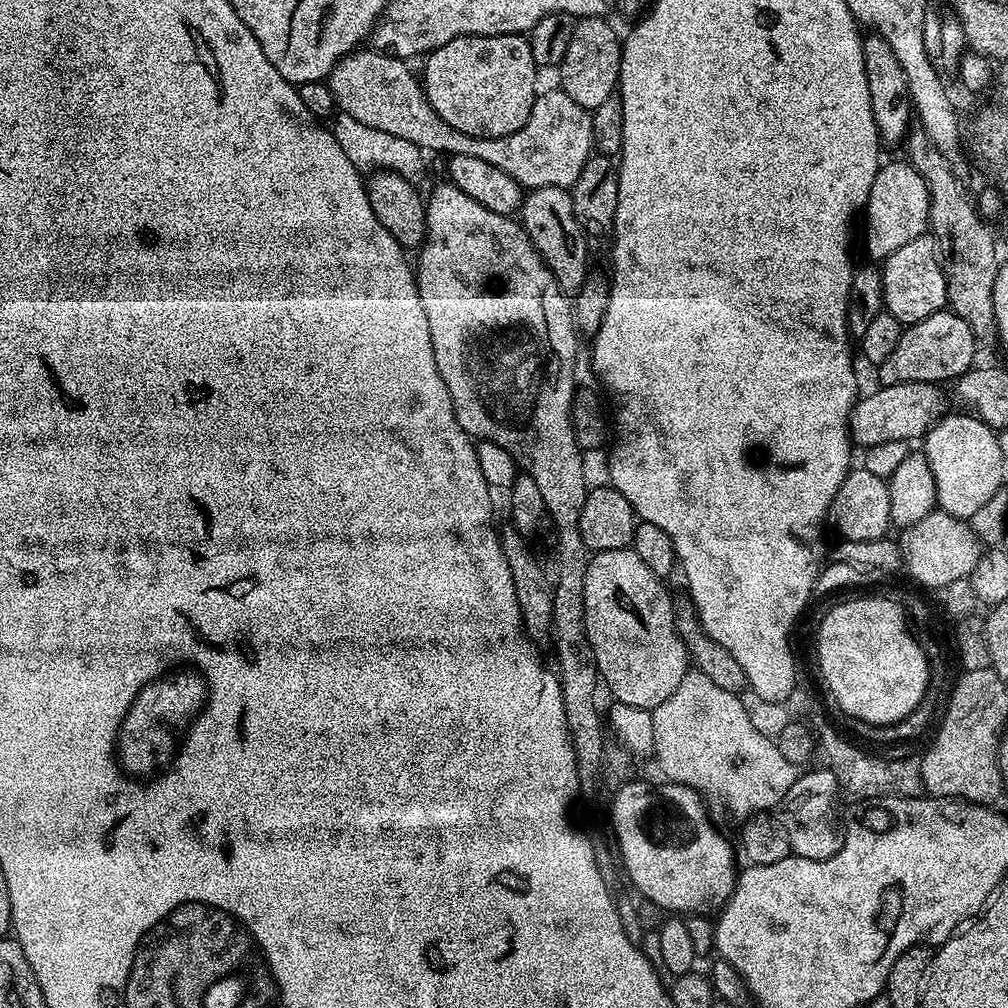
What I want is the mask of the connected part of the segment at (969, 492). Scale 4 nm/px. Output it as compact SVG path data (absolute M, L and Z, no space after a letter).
M945 415L928 429L922 440L924 443L922 454L927 458L930 470L934 474L939 511L949 512L965 522L971 521L972 516L977 514L978 510L982 510L996 492L1001 491L1003 484L1000 483L1004 480L1004 464L1006 464L1006 458L1000 449L999 435L975 415L967 415Z

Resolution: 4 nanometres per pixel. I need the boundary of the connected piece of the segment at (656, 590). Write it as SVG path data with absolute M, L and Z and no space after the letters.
M631 547L595 553L585 566L585 626L590 648L594 652L594 658L596 659L599 679L602 681L604 688L606 686L612 691L613 697L611 699L626 706L649 710L662 706L662 702L666 702L666 698L670 698L670 694L674 694L674 690L678 690L678 682L682 682L684 675L690 671L690 657L676 629L674 600L673 597L668 597L664 584L665 581L661 577L655 576L650 570L650 566L646 566L646 562L642 562L642 558L638 558L638 554L633 552Z

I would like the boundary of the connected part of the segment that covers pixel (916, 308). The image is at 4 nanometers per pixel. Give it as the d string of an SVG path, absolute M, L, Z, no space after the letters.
M925 234L914 238L914 242L906 242L902 250L894 250L888 259L883 261L884 274L884 307L902 326L916 324L935 312L943 312L946 308L946 278L940 268L938 249L935 239Z

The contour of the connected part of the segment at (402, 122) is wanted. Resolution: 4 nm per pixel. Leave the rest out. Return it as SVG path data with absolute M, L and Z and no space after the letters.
M357 50L349 53L336 63L334 70L327 78L327 85L334 94L337 109L348 113L362 125L371 129L386 130L388 134L403 138L426 152L442 152L445 156L466 156L482 158L482 162L490 162L490 166L498 166L505 174L510 174L514 182L518 182L525 190L558 186L571 189L574 182L578 182L578 174L582 174L582 166L586 166L588 157L593 155L592 117L570 94L566 94L559 87L553 86L549 92L541 91L536 97L534 106L530 110L530 118L514 134L486 138L485 136L472 136L456 130L442 119L430 106L425 98L423 85L419 79L414 78L411 70L406 66L407 61L391 53L382 53L375 50Z

